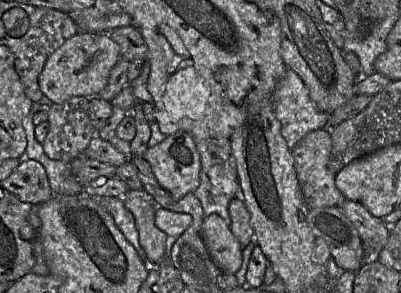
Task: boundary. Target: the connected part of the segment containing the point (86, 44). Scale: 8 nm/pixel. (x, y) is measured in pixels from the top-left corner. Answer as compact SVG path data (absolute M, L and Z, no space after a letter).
M78 31L48 57L39 75L39 87L52 104L61 104L73 96L92 98L106 87L110 72L120 59L120 45L109 33Z

